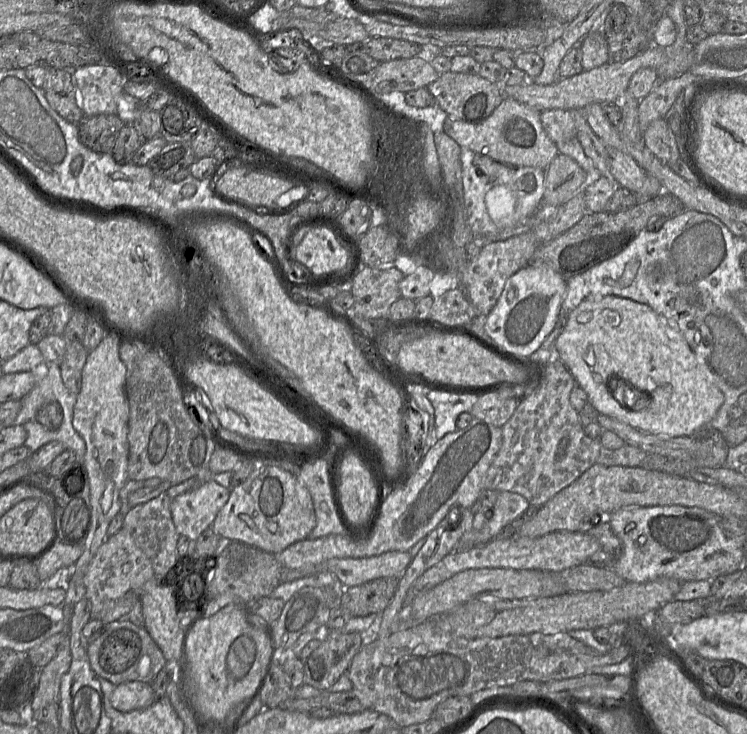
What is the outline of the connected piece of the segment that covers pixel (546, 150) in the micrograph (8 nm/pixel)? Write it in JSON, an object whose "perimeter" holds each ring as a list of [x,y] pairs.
{"perimeter":[[[505,97],[493,113],[479,124],[447,118],[443,129],[461,148],[468,148],[502,164],[546,169],[559,152],[545,132],[540,115],[541,112]]]}

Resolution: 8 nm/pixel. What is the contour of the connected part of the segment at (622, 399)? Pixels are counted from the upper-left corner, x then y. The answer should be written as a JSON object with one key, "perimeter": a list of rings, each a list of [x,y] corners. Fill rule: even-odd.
{"perimeter":[[[605,296],[599,301],[582,302],[566,316],[566,322],[561,333],[555,341],[555,347],[557,351],[557,357],[566,365],[577,384],[586,392],[589,403],[593,405],[599,414],[613,417],[636,429],[653,435],[665,434],[669,437],[692,436],[696,431],[698,431],[698,429],[703,427],[715,417],[716,413],[724,402],[723,392],[715,384],[713,384],[703,372],[700,363],[698,362],[695,354],[685,341],[682,334],[677,329],[674,329],[664,317],[654,312],[649,306],[632,301],[630,299],[617,296]],[[613,377],[617,377],[617,379],[622,380],[631,388],[628,385],[621,383],[621,396],[617,392],[619,383],[615,381],[613,390],[616,396],[614,396],[614,393],[612,393],[609,388],[609,382]]]}

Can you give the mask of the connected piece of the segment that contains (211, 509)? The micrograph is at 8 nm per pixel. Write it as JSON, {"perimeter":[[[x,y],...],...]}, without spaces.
{"perimeter":[[[211,479],[172,498],[170,509],[179,534],[196,540],[212,525],[229,497],[230,488],[225,488]]]}

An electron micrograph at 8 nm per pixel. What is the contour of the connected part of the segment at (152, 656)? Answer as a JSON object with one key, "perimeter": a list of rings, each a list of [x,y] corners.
{"perimeter":[[[117,620],[109,622],[104,626],[104,632],[87,648],[87,657],[90,667],[97,677],[104,678],[115,686],[122,683],[140,681],[150,683],[156,675],[167,665],[167,661],[144,626],[139,627],[130,621]]]}

